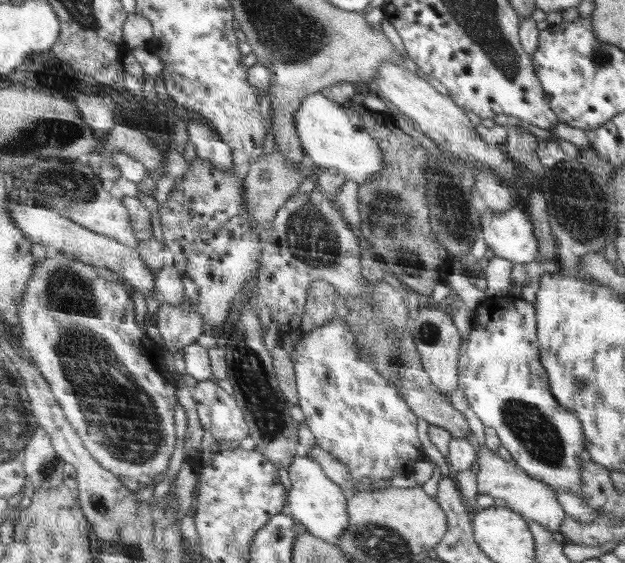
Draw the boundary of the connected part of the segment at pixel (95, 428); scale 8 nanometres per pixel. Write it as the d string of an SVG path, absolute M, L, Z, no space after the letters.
M59 252L55 258L46 258L41 263L36 263L34 269L34 277L27 286L25 298L21 302L21 346L25 349L25 353L29 354L38 362L38 368L43 372L43 375L49 380L53 391L56 393L58 400L65 408L68 420L77 428L78 434L83 438L85 445L90 449L90 452L103 464L104 467L110 469L120 476L120 480L132 491L148 488L154 482L154 476L166 470L166 462L170 460L170 454L174 452L176 446L176 426L174 426L174 408L176 408L176 384L172 380L172 374L160 372L161 358L156 356L163 355L163 349L167 350L172 356L175 353L180 353L186 346L193 344L202 335L202 326L204 326L203 318L198 314L190 314L180 308L180 305L161 304L157 307L155 314L155 325L157 325L162 339L164 339L164 347L159 347L152 340L144 340L148 338L148 334L138 326L138 316L136 316L136 304L132 299L132 295L128 293L128 288L123 283L110 282L100 277L98 267L92 264L86 264L79 259L74 258L66 252Z

